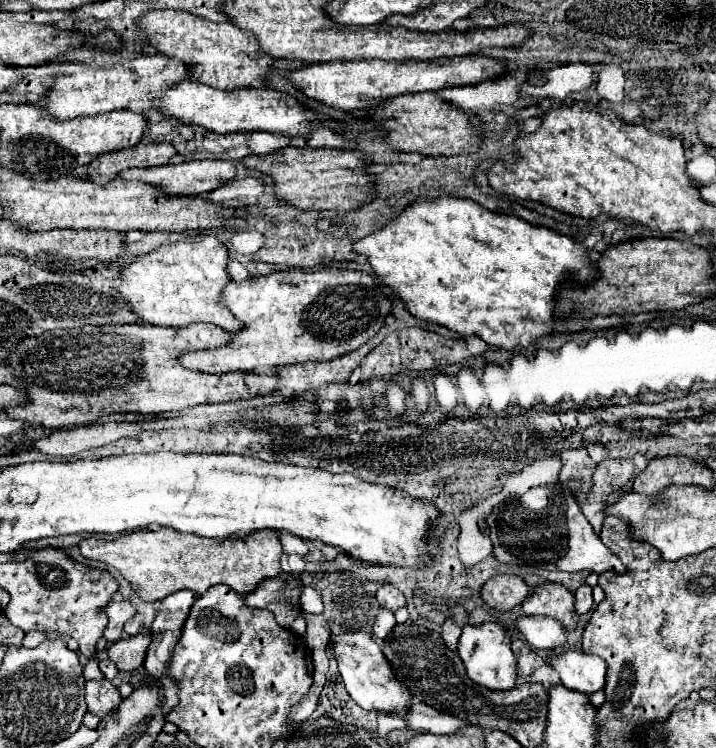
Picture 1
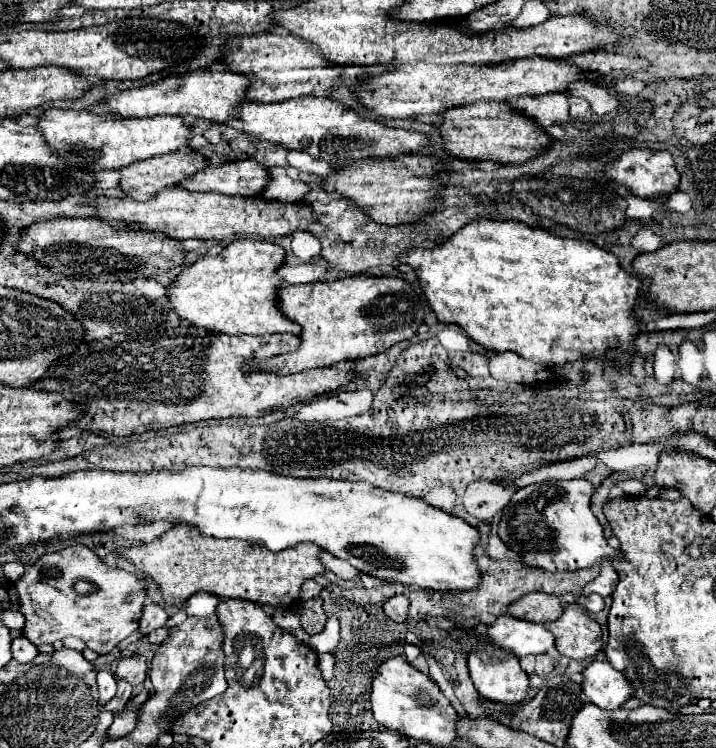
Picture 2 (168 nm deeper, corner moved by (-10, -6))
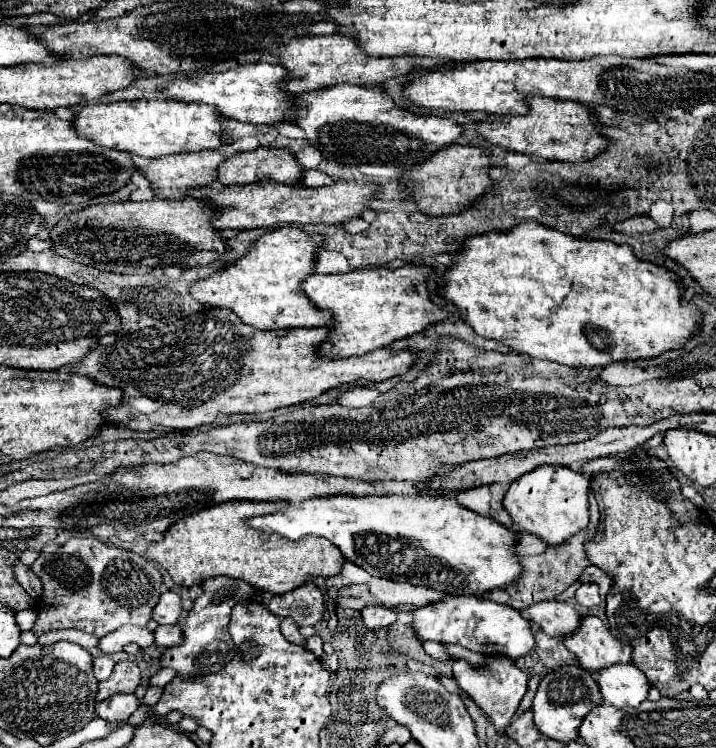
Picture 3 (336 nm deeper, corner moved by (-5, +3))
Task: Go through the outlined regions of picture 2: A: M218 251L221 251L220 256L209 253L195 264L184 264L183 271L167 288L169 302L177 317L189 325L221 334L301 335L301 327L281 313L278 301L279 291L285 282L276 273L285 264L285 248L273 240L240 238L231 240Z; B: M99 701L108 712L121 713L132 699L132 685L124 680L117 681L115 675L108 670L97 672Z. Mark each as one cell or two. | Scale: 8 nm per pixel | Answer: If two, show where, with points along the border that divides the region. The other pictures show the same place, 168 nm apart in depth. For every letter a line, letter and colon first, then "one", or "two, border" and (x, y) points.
A: one
B: two, border (117, 681), (115, 693), (102, 706)

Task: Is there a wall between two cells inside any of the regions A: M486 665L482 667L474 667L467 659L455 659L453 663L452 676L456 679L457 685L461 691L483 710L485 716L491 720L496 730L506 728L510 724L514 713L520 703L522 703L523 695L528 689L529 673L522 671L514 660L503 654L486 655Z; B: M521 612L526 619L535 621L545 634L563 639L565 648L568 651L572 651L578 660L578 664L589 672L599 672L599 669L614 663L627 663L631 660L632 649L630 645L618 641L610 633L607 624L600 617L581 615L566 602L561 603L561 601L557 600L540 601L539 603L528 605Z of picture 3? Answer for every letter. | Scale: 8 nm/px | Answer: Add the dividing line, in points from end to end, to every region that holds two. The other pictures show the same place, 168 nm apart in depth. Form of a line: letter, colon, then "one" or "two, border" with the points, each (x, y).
A: one
B: two, border (582, 615), (574, 629), (567, 634), (559, 636)

